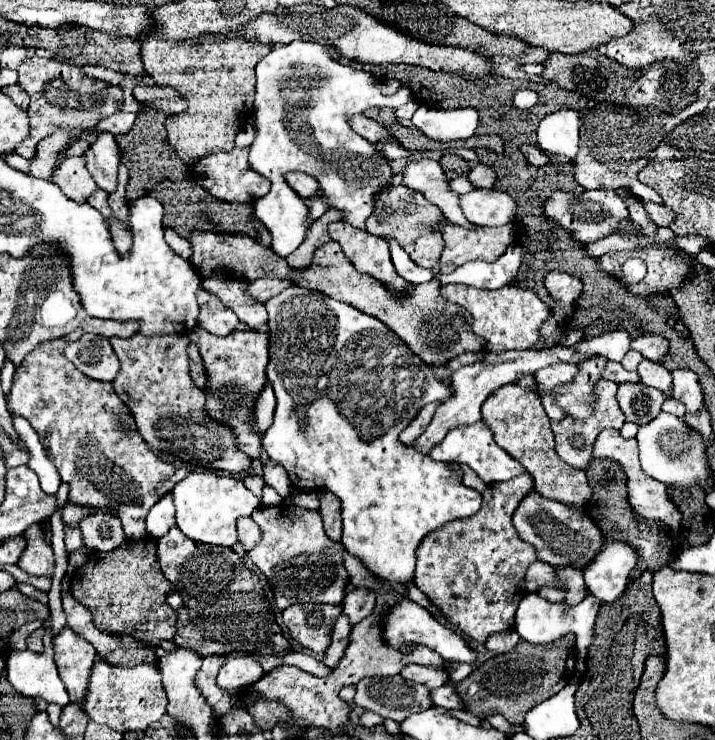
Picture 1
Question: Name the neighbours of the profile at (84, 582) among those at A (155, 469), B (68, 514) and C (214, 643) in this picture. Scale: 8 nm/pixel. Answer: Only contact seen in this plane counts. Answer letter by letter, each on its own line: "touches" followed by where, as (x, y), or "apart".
A: touches (136, 539)
B: apart
C: touches (161, 569)

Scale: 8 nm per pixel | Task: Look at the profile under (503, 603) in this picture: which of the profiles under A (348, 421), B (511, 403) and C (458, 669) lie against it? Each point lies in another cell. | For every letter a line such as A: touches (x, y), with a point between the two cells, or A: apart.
A: touches (437, 528)
B: touches (532, 480)
C: apart

